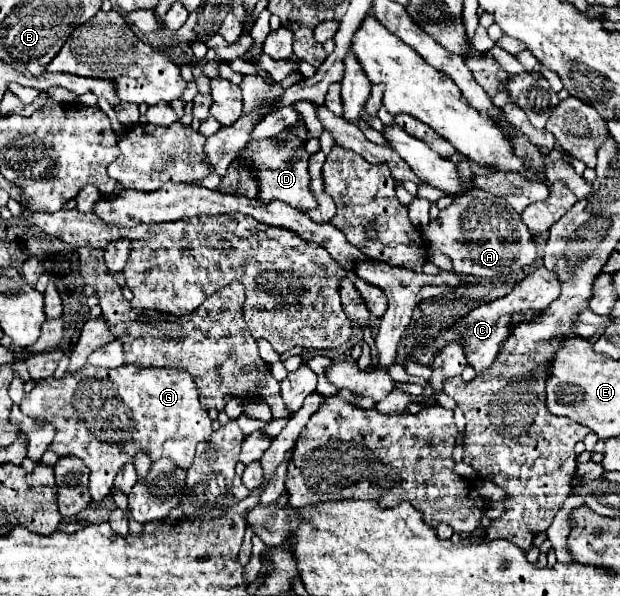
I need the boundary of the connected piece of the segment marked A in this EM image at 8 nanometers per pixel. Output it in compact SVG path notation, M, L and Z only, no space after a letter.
M475 188L471 194L457 196L451 206L441 210L441 216L425 228L429 246L441 250L453 260L453 272L461 276L475 276L481 280L495 280L535 262L535 240L523 226L521 216L485 190Z

